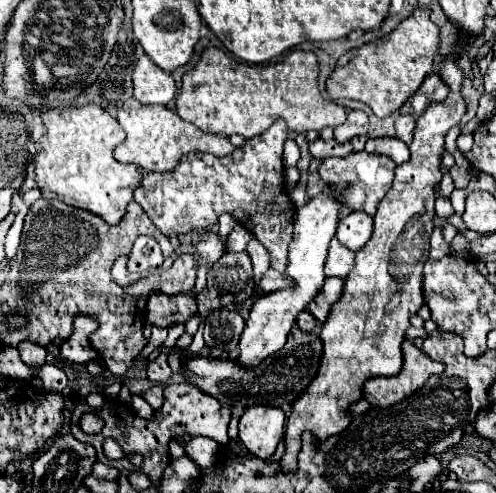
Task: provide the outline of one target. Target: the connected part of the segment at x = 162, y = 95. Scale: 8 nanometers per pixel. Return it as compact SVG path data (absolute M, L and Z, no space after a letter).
M142 56L134 68L134 98L142 104L168 104L176 94L174 78Z

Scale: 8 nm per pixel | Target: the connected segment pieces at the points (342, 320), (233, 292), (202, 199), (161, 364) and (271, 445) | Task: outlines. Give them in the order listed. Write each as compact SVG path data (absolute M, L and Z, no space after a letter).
M444 58L440 76L450 86L450 94L444 102L432 102L426 112L418 118L414 128L414 138L410 144L410 160L396 166L394 182L386 196L380 200L378 210L374 214L374 234L368 244L356 252L356 266L346 276L342 296L332 306L332 314L322 326L320 338L324 342L324 358L320 362L320 370L308 390L300 394L300 398L292 404L292 414L286 424L286 452L282 456L282 470L294 470L296 458L300 452L300 436L304 430L314 432L318 440L326 440L332 434L340 434L346 430L350 414L348 406L362 398L362 386L372 376L394 376L402 370L402 342L404 332L410 328L410 318L420 310L424 304L422 298L422 266L428 260L430 252L430 234L434 230L432 216L434 216L434 184L440 182L440 158L444 152L444 136L446 132L460 124L460 118L466 112L466 104L460 94L462 86L462 70L456 66L454 58Z
M226 252L224 258L220 258L220 262L216 262L216 266L208 272L208 284L206 288L198 294L198 312L200 312L201 323L193 341L188 350L192 353L200 352L205 347L203 338L204 332L204 316L216 308L224 308L228 304L242 304L244 300L252 298L254 294L254 286L252 286L252 262L250 256L246 252Z
M276 120L266 132L246 140L246 144L236 148L230 156L220 158L208 152L190 152L172 172L148 172L142 186L138 186L134 200L168 238L194 228L208 230L218 222L222 212L230 212L240 224L252 230L254 238L258 238L270 252L270 266L284 272L296 212L284 190L282 146L286 138L286 122Z
M162 350L160 356L148 364L148 378L152 382L166 382L170 378L170 374L172 372L170 372L170 366L166 362L166 350Z
M252 406L240 416L238 438L258 458L270 458L282 440L286 416L282 408Z

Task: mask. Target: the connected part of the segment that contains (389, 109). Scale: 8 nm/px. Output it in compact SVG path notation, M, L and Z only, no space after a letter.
M416 8L398 28L382 42L370 42L346 52L326 82L332 100L350 98L368 104L378 118L386 118L402 108L402 104L420 88L424 78L434 70L432 54L438 52L440 30L430 20L428 8Z

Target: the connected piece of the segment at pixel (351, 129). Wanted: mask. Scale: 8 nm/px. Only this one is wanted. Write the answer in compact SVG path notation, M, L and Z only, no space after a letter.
M352 110L348 114L348 120L334 128L334 140L348 142L354 136L366 136L368 134L368 116L362 110Z

